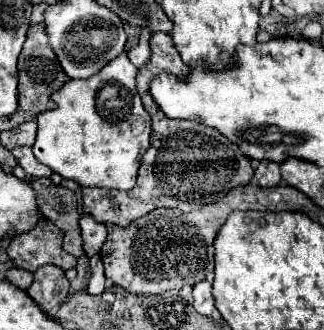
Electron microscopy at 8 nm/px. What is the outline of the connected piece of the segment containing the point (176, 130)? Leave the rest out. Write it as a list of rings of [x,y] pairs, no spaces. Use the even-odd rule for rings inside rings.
[[[169,34],[151,36],[151,62],[137,72],[137,92],[141,94],[143,106],[151,116],[151,146],[143,154],[137,186],[133,190],[105,190],[105,188],[83,188],[83,212],[91,214],[101,224],[129,226],[133,220],[149,214],[155,208],[177,208],[181,212],[199,210],[205,204],[211,204],[223,198],[229,190],[245,186],[253,178],[253,166],[243,152],[231,144],[217,130],[207,128],[199,122],[189,120],[169,120],[161,114],[157,104],[151,100],[149,82],[159,72],[169,72],[179,78],[189,74],[185,62],[181,62],[179,52],[173,46]]]

